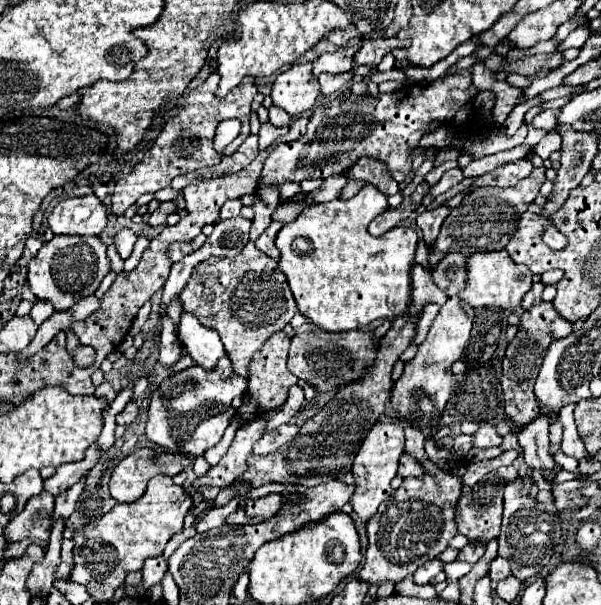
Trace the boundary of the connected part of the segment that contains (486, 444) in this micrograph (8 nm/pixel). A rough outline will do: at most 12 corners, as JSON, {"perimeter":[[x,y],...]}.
{"perimeter":[[481,424],[473,436],[473,448],[501,444],[493,424]]}

